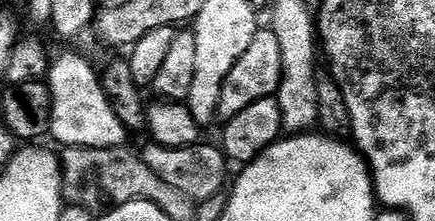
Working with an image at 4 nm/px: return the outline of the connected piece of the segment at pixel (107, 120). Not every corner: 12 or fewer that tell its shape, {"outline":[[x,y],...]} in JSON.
{"outline":[[83,57],[51,62],[50,136],[118,149],[129,131]]}

